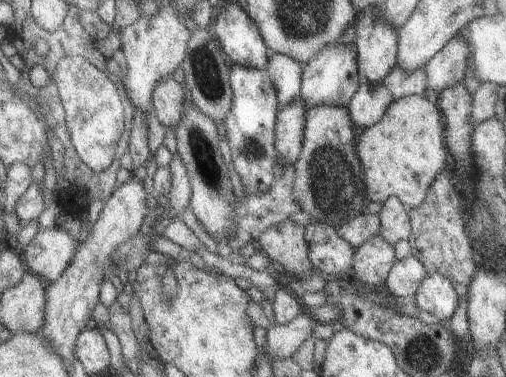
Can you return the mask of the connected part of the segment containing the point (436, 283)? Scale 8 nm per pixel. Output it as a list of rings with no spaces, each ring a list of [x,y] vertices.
[[[433,273],[423,279],[411,301],[417,304],[421,312],[429,312],[439,320],[447,321],[456,311],[459,299],[449,279]]]

